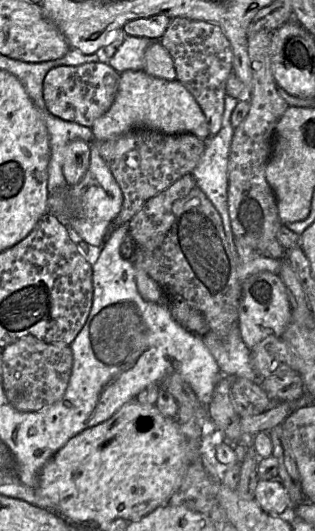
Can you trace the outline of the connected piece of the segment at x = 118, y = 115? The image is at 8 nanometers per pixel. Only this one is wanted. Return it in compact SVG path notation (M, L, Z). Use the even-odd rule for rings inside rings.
M125 70L120 73L118 90L111 107L93 122L91 130L94 139L105 141L140 127L165 134L191 133L201 140L209 138L209 126L203 111L177 79L157 78L144 70Z

